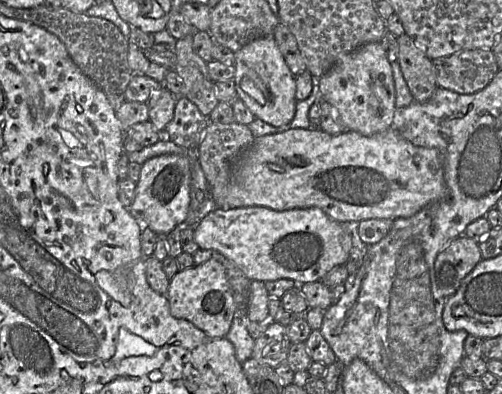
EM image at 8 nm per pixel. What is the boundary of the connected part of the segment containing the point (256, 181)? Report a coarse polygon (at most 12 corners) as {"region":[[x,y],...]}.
{"region":[[392,125],[255,138],[210,212],[318,207],[409,218],[444,199],[444,155]]}

